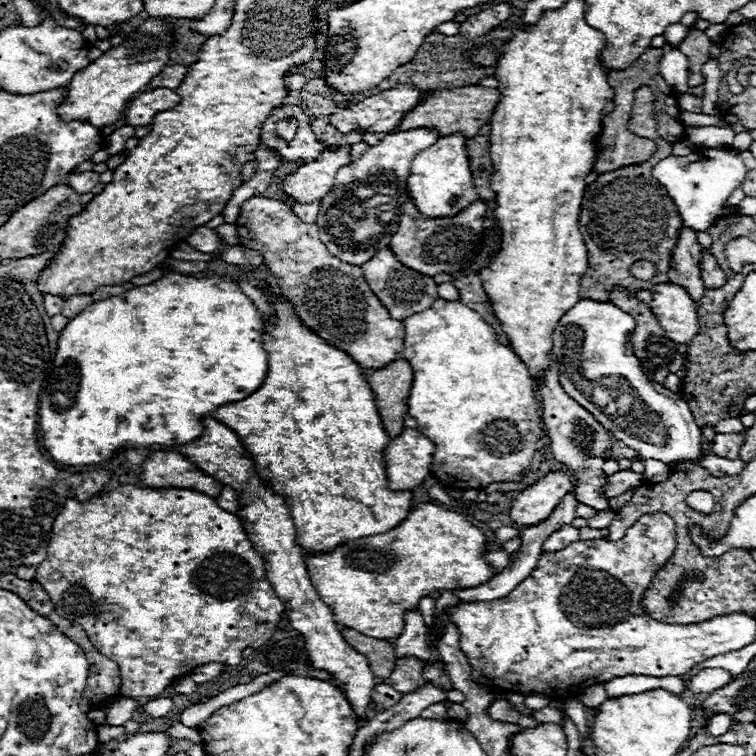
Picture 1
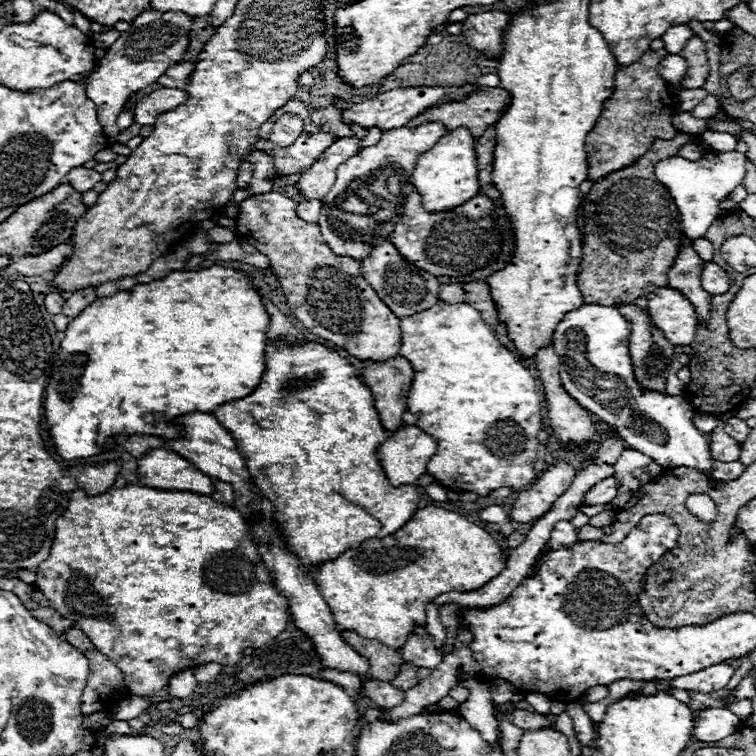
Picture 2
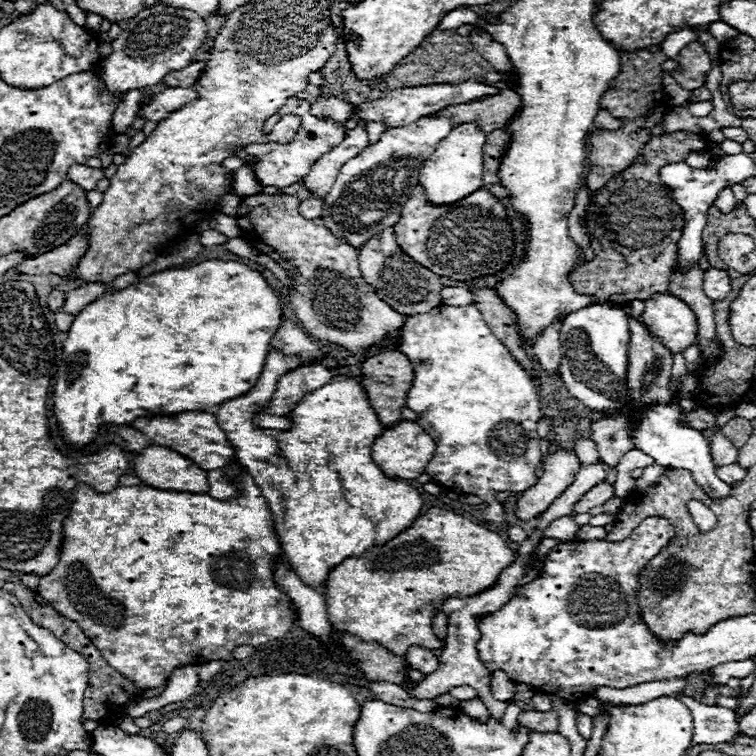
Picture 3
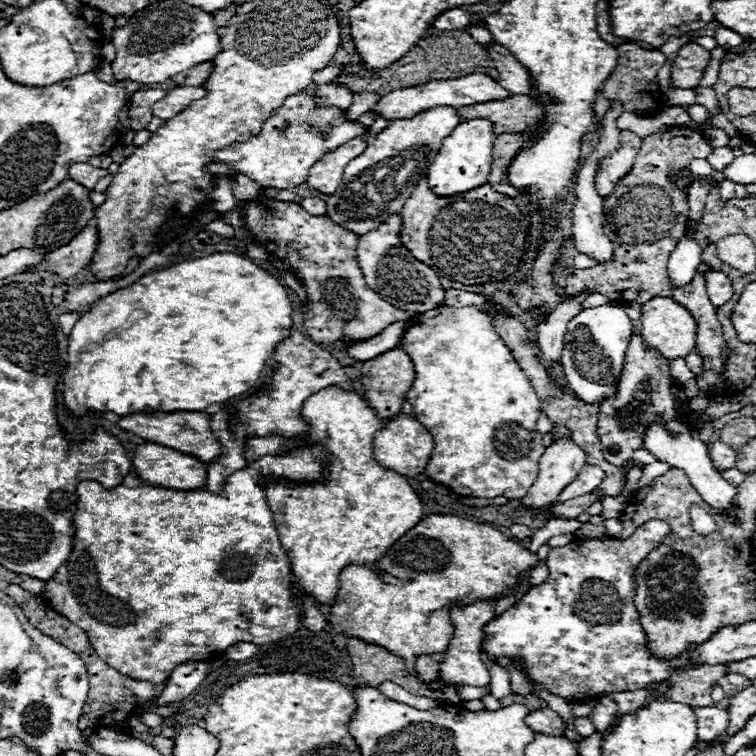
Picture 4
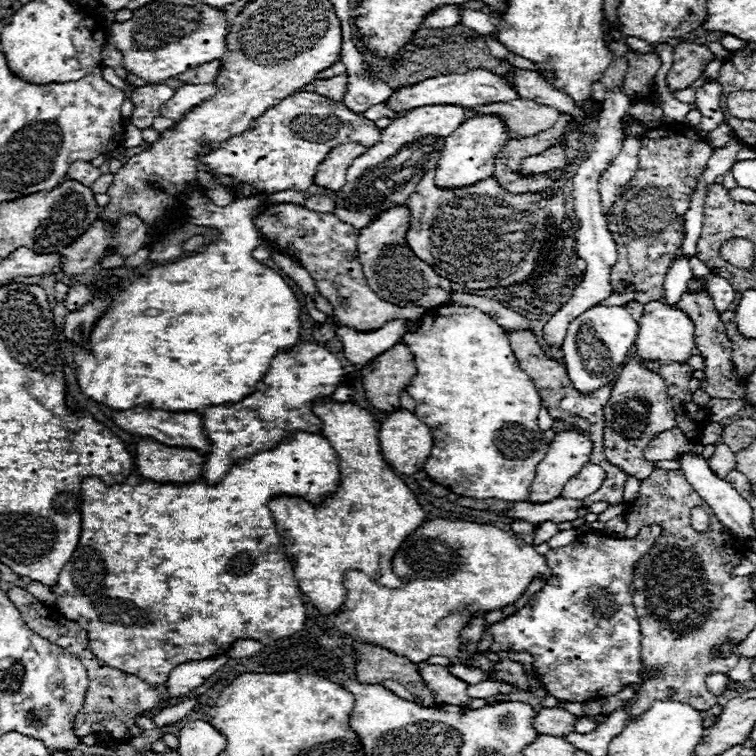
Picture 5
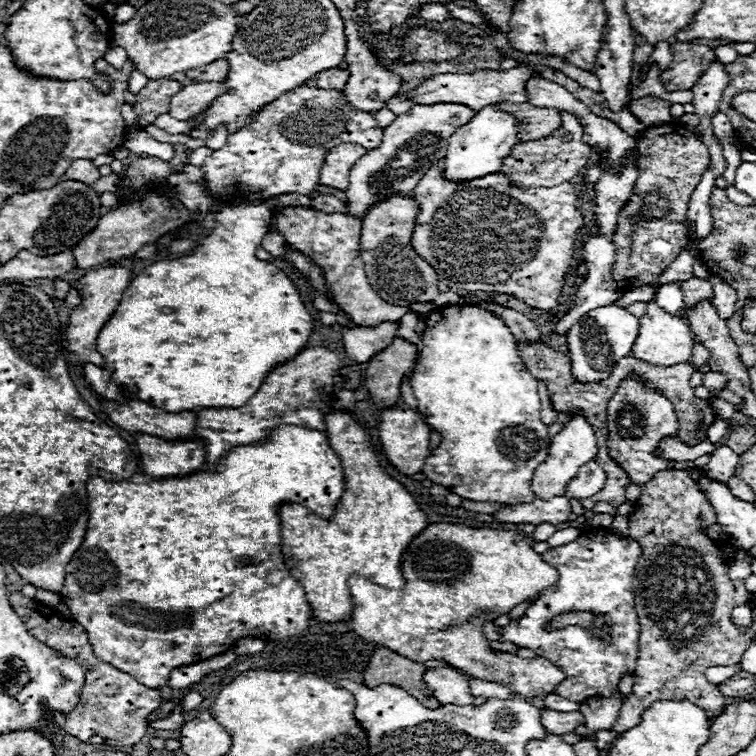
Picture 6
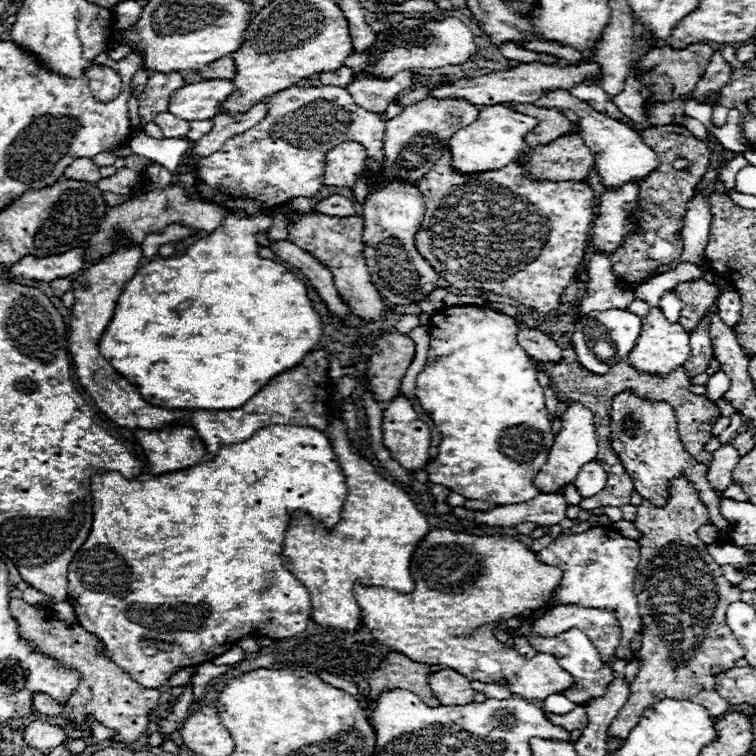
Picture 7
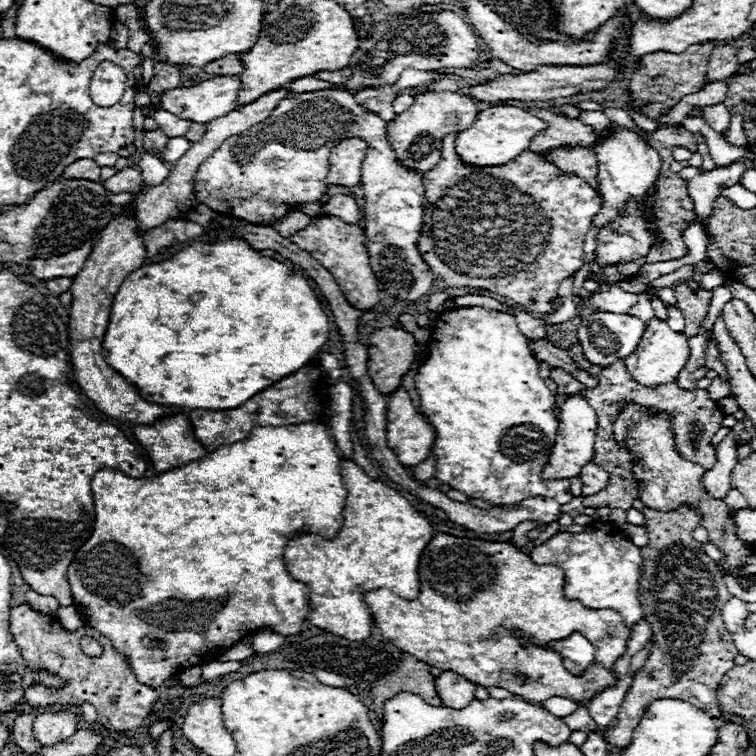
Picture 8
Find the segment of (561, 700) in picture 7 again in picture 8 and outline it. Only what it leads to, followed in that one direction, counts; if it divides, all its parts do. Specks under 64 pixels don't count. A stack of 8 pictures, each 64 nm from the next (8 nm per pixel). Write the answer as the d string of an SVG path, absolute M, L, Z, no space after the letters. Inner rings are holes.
M550 698L544 702L544 706L550 708L550 712L556 712L556 716L568 716L578 710L578 704L572 700L568 702L566 698Z

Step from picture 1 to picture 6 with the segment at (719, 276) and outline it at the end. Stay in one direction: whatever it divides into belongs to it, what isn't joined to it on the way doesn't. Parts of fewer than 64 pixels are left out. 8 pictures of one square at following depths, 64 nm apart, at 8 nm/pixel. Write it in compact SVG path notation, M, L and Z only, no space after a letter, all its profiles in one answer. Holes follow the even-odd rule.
M718 276L708 278L708 282L710 282L712 288L714 288L714 302L712 302L712 304L716 306L716 312L722 316L722 320L734 316L734 312L736 312L736 302L738 302L736 290L734 290L728 282L724 282L722 278L718 278Z

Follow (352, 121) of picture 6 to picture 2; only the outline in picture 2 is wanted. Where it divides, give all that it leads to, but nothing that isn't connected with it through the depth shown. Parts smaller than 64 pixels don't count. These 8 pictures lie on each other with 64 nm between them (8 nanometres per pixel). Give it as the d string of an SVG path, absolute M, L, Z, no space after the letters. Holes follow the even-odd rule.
M290 100L286 106L278 108L276 114L272 114L272 120L266 120L266 122L260 126L260 136L262 136L262 140L256 144L256 150L262 150L262 152L266 152L268 156L274 158L274 176L272 176L272 182L276 180L278 174L280 174L280 176L288 176L288 174L296 174L296 172L308 170L308 168L320 158L320 154L326 152L326 150L338 140L334 134L324 132L320 126L316 126L316 124L310 120L310 114L308 114L306 104L300 102L300 100ZM284 114L298 114L298 116L304 120L304 132L296 138L294 144L290 144L290 146L286 146L286 148L280 148L280 146L274 146L272 142L268 142L266 138L268 138L268 134L270 134L270 130L272 130L272 124L274 124L280 116L284 116Z

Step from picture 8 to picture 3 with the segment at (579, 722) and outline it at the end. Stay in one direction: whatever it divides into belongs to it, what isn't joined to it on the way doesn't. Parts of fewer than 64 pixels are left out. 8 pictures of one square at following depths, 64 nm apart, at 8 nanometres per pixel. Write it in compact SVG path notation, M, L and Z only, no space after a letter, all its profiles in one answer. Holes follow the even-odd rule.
M554 710L548 712L524 712L520 714L520 724L534 732L558 732L558 714Z

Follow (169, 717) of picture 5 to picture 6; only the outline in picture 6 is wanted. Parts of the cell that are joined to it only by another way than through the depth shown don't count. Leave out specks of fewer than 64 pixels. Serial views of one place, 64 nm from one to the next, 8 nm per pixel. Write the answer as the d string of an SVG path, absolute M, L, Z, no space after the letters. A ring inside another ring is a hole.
M190 690L190 692L186 694L186 698L184 698L184 710L190 712L190 710L198 708L202 700L204 700L204 698L202 698L202 694L200 694L198 690Z

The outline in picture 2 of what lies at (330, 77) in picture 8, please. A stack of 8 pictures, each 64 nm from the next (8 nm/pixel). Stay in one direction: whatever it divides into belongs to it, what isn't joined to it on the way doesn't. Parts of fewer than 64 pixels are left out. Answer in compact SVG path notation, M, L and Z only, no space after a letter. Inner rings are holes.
M318 108L318 110L312 110L310 112L310 118L314 120L314 124L320 124L322 128L328 128L328 132L336 134L338 138L344 138L344 136L352 136L354 132L350 130L348 124L342 122L342 110L338 108Z

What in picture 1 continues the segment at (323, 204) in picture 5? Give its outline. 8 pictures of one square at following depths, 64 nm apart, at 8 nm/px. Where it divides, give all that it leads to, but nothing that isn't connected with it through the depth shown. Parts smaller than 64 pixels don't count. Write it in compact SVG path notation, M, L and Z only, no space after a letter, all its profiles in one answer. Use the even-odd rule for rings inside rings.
M310 202L310 204L294 204L292 206L294 214L304 220L304 222L314 222L316 216L318 216L318 210L320 210L320 202Z

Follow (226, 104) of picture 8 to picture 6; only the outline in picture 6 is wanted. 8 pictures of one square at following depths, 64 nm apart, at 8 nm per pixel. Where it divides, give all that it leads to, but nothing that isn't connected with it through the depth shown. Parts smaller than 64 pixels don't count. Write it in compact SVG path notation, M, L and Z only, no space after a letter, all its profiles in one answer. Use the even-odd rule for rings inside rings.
M224 82L188 84L172 96L168 114L176 120L192 120L204 114L210 108L210 104L224 92L228 92L228 86Z

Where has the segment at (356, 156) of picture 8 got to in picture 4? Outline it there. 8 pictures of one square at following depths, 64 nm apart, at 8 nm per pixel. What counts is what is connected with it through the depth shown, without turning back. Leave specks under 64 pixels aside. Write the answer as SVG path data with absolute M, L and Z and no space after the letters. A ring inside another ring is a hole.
M354 138L338 148L334 148L332 152L328 152L322 160L318 160L312 166L312 172L308 176L308 186L320 190L322 194L332 194L338 184L342 182L342 174L344 168L348 166L350 160L354 160L356 156L360 156L360 152L364 152L368 144L360 138Z

